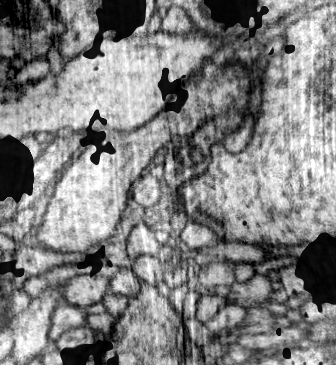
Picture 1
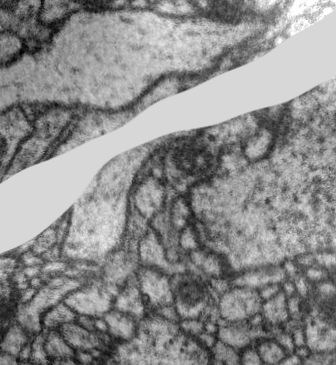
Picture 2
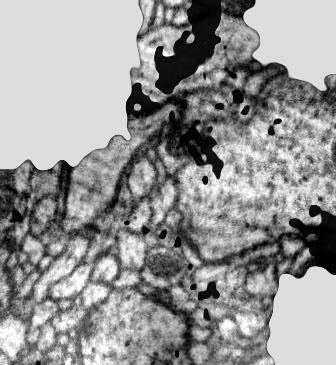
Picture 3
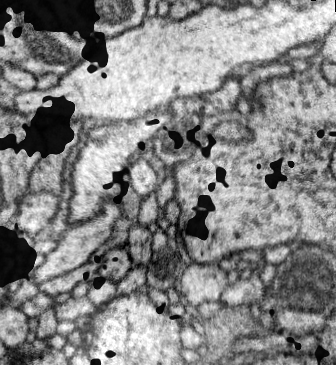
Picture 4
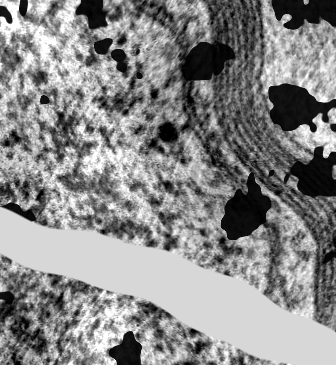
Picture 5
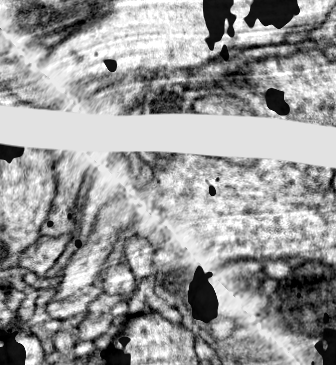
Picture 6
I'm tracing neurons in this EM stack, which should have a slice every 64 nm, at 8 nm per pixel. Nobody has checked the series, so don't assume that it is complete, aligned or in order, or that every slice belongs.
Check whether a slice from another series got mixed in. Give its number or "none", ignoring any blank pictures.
5

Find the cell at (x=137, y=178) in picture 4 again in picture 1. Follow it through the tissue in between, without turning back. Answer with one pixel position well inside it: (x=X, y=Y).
(x=147, y=193)

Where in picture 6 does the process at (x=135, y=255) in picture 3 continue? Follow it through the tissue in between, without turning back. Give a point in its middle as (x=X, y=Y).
(x=139, y=255)

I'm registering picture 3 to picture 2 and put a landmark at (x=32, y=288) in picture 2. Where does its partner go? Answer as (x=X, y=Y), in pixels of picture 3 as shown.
(x=28, y=284)

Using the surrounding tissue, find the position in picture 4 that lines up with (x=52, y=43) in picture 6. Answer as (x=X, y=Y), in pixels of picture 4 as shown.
(x=60, y=74)

